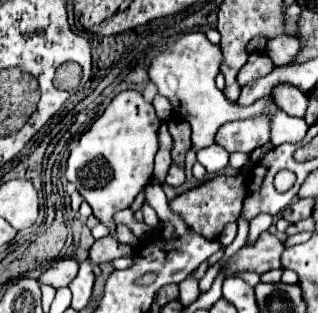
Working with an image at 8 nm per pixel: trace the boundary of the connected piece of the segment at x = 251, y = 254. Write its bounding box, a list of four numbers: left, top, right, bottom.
[227,232,285,276]

